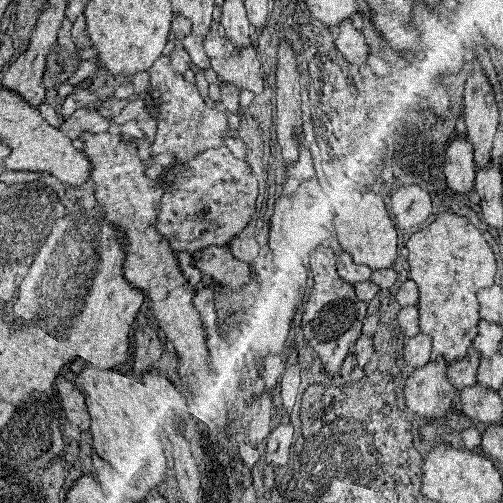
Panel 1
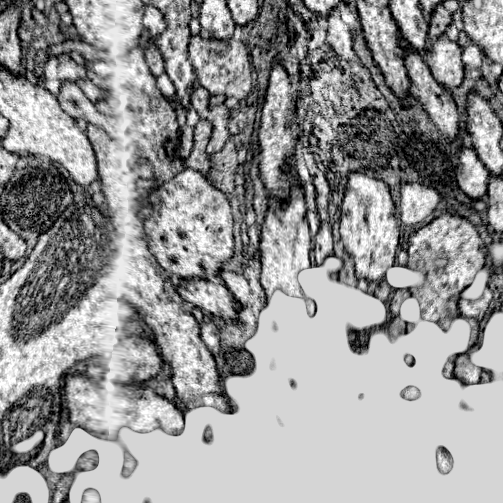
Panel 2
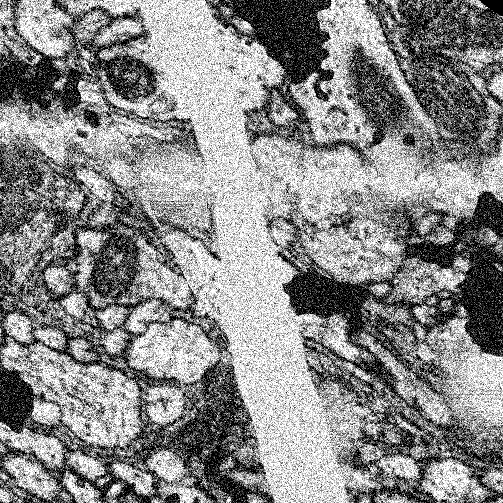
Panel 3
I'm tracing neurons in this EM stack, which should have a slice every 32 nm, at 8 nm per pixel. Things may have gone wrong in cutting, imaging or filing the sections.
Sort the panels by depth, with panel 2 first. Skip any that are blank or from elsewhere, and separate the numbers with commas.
2, 1, 3

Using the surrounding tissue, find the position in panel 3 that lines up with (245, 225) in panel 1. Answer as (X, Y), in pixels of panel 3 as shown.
(305, 248)

